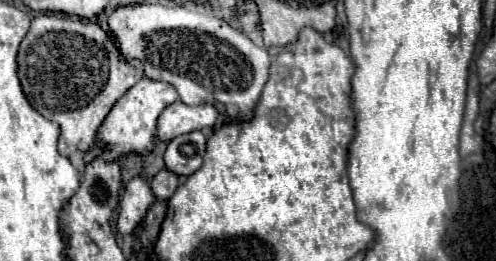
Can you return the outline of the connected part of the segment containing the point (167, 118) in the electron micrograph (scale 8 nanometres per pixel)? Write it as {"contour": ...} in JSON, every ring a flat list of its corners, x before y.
{"contour":[[176,101,168,105,158,117,158,139,172,141,174,137,196,129,206,131,212,129,216,121,218,121,218,111,214,105,190,107,184,105,182,101]]}

